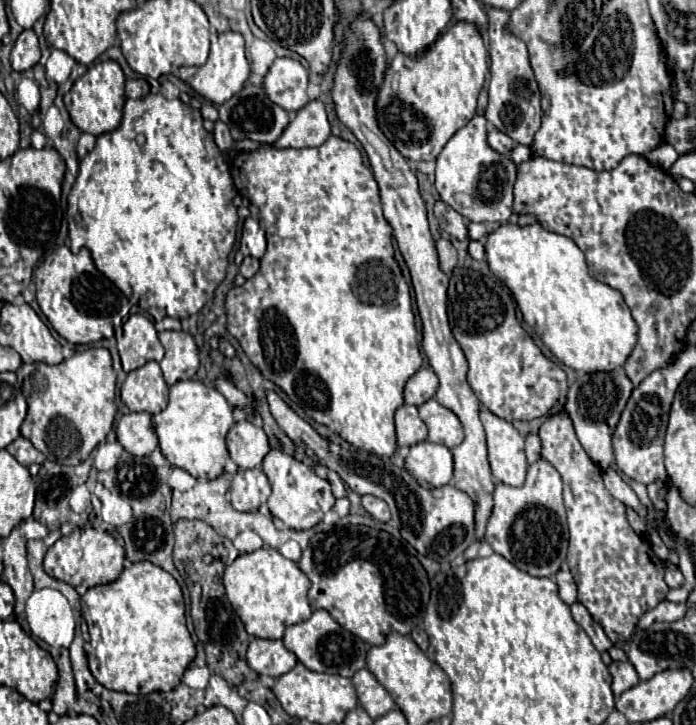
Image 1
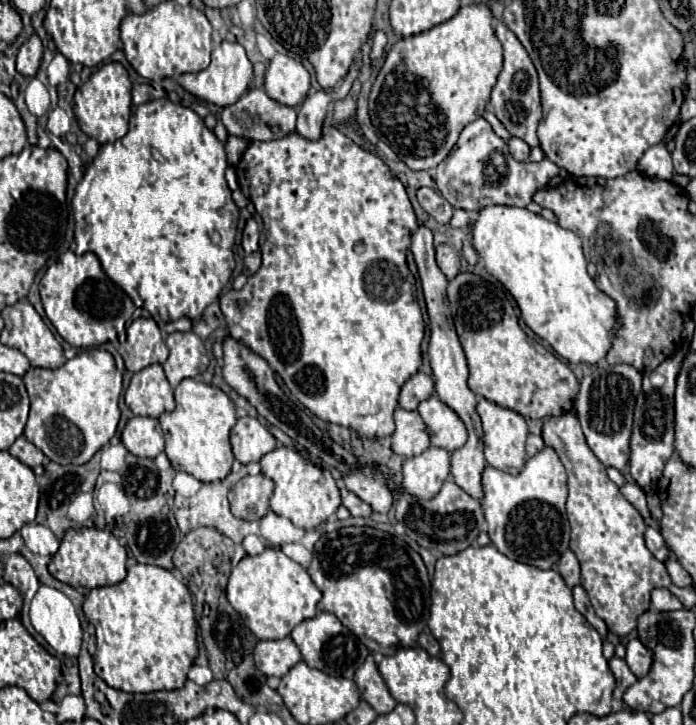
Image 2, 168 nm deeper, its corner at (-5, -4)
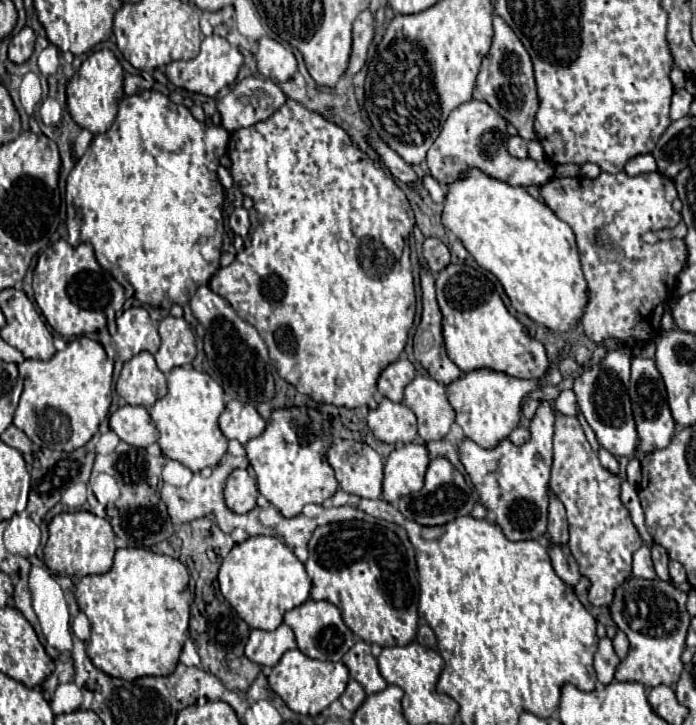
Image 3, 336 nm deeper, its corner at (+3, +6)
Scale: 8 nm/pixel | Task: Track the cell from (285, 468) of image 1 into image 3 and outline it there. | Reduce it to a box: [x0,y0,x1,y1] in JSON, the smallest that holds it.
[246,406,338,518]

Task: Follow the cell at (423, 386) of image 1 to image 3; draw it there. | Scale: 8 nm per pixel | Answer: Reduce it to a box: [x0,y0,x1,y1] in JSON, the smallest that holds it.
[378,358,416,402]

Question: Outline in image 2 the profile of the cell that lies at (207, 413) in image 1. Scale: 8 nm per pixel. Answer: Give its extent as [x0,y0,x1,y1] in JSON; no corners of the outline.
[158,378,236,482]

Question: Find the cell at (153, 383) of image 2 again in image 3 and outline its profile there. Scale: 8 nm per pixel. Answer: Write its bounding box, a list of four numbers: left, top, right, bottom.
[116,352,166,408]

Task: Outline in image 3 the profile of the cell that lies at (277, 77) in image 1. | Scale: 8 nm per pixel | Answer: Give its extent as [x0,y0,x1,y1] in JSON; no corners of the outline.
[256,36,296,82]

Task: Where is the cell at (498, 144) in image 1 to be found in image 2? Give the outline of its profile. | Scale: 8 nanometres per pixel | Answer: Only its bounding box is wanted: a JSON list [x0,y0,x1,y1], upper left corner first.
[508,138,530,162]

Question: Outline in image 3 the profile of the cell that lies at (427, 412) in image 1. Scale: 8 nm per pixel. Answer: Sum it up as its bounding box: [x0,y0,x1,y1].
[404,376,454,442]

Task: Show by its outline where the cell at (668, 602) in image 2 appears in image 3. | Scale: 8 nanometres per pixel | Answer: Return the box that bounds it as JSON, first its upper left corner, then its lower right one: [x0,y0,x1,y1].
[632,546,656,580]

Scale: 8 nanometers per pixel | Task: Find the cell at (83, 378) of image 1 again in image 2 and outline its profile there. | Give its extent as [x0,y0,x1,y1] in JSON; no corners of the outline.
[24,348,122,464]

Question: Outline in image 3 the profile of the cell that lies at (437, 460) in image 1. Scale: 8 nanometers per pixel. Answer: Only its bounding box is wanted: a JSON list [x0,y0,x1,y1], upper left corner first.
[382,442,428,502]

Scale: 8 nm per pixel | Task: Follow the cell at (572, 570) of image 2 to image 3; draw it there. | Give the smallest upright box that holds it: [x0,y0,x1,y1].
[548,490,568,544]

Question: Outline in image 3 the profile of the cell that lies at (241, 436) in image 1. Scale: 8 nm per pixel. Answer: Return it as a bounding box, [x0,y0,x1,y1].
[218,400,266,444]

